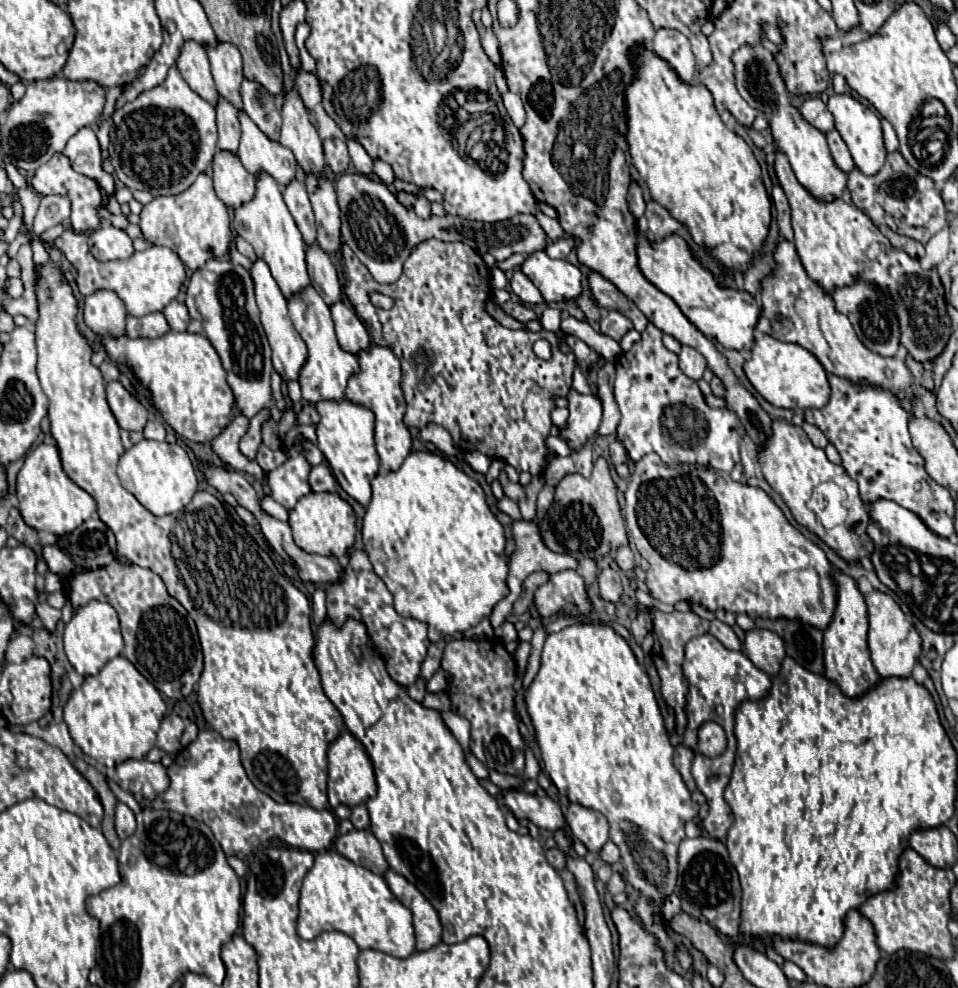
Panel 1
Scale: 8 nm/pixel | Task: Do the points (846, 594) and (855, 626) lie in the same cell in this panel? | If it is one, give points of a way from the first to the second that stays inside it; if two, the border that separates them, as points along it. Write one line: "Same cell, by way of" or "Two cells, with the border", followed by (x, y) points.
Same cell, by way of (851, 613)

